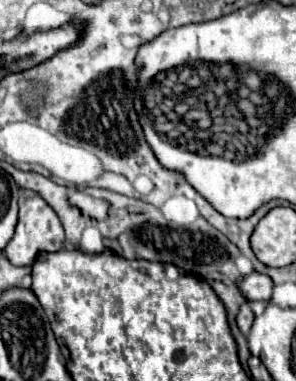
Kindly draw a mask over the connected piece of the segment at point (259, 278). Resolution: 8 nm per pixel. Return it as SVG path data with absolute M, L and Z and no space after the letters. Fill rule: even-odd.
M251 272L251 274L243 276L239 282L239 290L243 292L243 296L247 300L267 302L267 300L271 300L271 288L273 288L271 278L261 272Z

